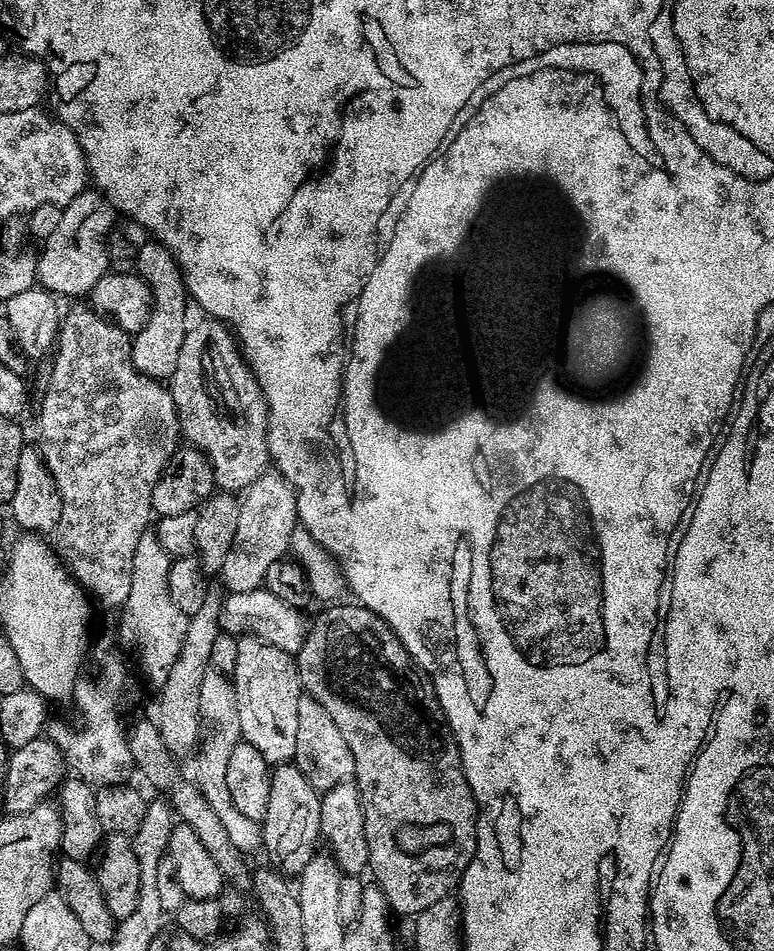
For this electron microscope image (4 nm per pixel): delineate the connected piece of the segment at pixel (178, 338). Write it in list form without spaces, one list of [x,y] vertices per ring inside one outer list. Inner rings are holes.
[[[156,240],[151,243],[142,246],[139,245],[136,253],[135,271],[146,281],[148,287],[151,288],[153,301],[150,318],[144,323],[143,328],[131,337],[132,364],[144,376],[166,380],[172,376],[174,368],[178,364],[179,351],[182,348],[182,342],[185,341],[185,334],[188,329],[188,321],[186,322],[186,302],[188,303],[188,295],[179,261],[174,259],[172,252],[160,241]]]

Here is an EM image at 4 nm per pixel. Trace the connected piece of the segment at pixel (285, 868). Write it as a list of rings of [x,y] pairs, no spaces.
[[[295,763],[278,764],[271,769],[272,781],[270,782],[270,803],[266,806],[266,814],[262,821],[263,827],[263,851],[268,852],[268,856],[273,860],[271,863],[285,877],[299,877],[300,871],[310,862],[310,858],[317,855],[318,848],[316,843],[321,843],[320,818],[322,809],[320,809],[321,793],[311,784],[302,774],[302,770],[296,767]]]

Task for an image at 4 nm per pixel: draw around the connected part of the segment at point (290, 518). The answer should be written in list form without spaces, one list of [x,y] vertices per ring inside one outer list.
[[[263,472],[243,493],[238,514],[238,534],[234,534],[234,546],[230,546],[230,554],[226,554],[224,563],[223,587],[229,593],[249,592],[261,587],[270,565],[285,559],[287,552],[284,551],[296,528],[298,532],[295,490],[279,472]]]

